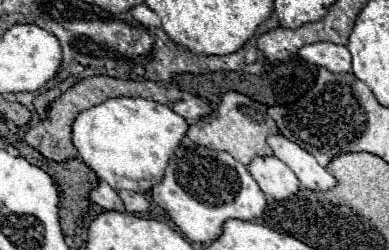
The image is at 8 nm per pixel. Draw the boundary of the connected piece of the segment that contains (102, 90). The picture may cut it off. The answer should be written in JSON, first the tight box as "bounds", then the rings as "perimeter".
{"bounds":[24,75,182,161],"perimeter":[[[104,75],[90,77],[90,79],[84,79],[84,81],[76,83],[74,87],[70,87],[60,99],[56,99],[50,105],[48,115],[42,119],[42,123],[32,127],[26,133],[26,137],[24,137],[26,143],[30,147],[38,149],[46,159],[52,159],[52,161],[66,161],[70,157],[78,157],[78,151],[72,143],[72,121],[84,109],[90,109],[98,103],[104,103],[112,97],[144,97],[144,99],[152,99],[152,101],[158,101],[164,105],[172,105],[182,97],[182,91],[176,85],[168,87],[164,83],[154,83],[154,81],[130,81],[130,79],[114,79],[114,77],[104,77]]]}

